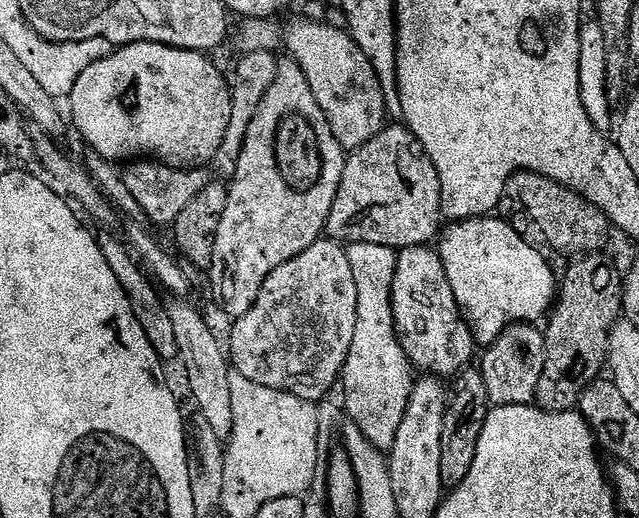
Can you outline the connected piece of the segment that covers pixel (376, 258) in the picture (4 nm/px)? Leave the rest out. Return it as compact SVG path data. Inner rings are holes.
M349 244L346 251L358 288L354 342L342 373L342 388L344 384L344 396L348 399L347 419L360 427L360 433L375 448L387 454L392 451L408 396L414 387L414 368L396 337L396 323L392 317L392 283L397 253L377 244ZM364 403L385 404L388 408L360 408Z

